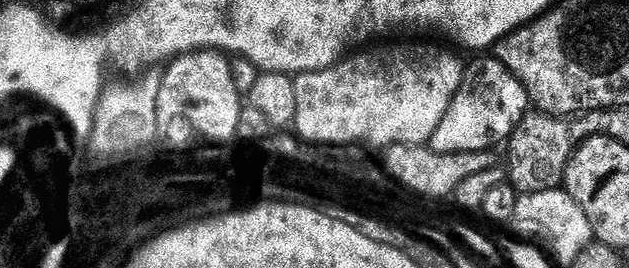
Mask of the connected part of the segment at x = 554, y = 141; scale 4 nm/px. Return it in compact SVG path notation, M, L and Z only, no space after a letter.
M533 111L515 125L506 141L508 176L517 193L550 190L561 187L564 172L573 152L589 139L588 128L580 118L547 116Z

